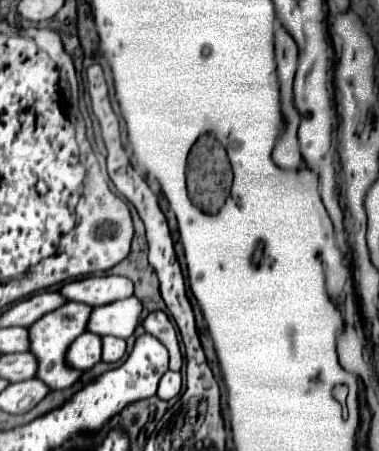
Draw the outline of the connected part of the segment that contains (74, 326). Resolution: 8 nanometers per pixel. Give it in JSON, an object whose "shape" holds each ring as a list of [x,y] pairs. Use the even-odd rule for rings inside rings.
{"shape":[[[68,302],[56,310],[52,310],[50,314],[44,314],[40,320],[36,320],[30,328],[28,328],[28,338],[30,338],[30,352],[34,354],[36,362],[38,362],[38,370],[36,370],[36,378],[42,380],[50,390],[62,390],[62,388],[70,388],[78,378],[80,372],[72,370],[64,364],[64,354],[68,350],[68,346],[84,332],[84,326],[88,322],[88,314],[90,314],[92,306],[84,306],[82,302]]]}

